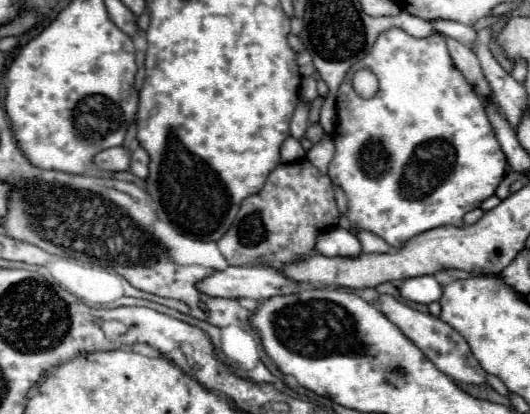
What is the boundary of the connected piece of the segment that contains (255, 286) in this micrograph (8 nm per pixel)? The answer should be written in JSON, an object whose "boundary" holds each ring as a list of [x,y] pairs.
{"boundary":[[[269,265],[227,267],[225,271],[215,271],[197,287],[199,291],[213,297],[247,297],[259,301],[271,299],[275,295],[289,295],[301,291],[301,283],[285,277],[281,269]]]}

